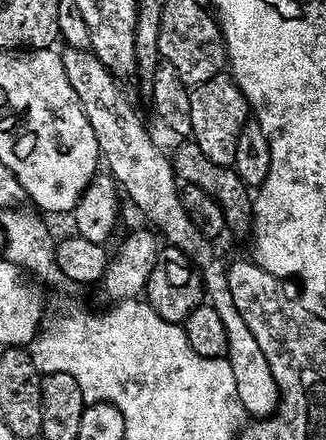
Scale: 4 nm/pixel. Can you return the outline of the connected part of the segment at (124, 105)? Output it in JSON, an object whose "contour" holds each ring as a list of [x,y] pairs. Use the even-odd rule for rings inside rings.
{"contour":[[[68,47],[63,52],[59,60],[64,64],[65,78],[70,81],[73,94],[79,98],[81,110],[87,114],[89,127],[95,132],[98,153],[104,165],[106,162],[108,173],[113,175],[128,201],[136,204],[144,213],[146,221],[156,228],[162,239],[168,245],[183,251],[196,263],[197,269],[202,272],[208,303],[215,308],[222,319],[223,328],[226,329],[226,358],[234,373],[240,402],[246,413],[254,419],[272,417],[280,407],[278,382],[271,372],[266,353],[260,348],[250,326],[235,306],[226,263],[223,264],[215,258],[212,241],[201,232],[194,218],[185,209],[170,155],[155,145],[140,116],[121,90],[120,81],[91,50]]]}

